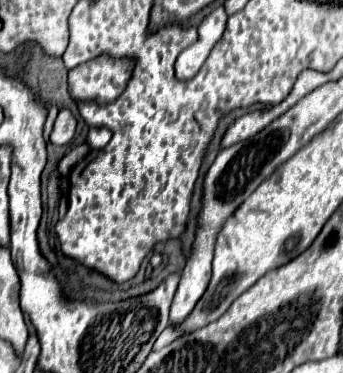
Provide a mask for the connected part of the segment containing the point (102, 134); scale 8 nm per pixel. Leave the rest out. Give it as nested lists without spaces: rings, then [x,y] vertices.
[[[90,128],[90,132],[88,132],[88,144],[92,148],[106,146],[110,142],[110,138],[112,138],[112,132],[108,128]]]

